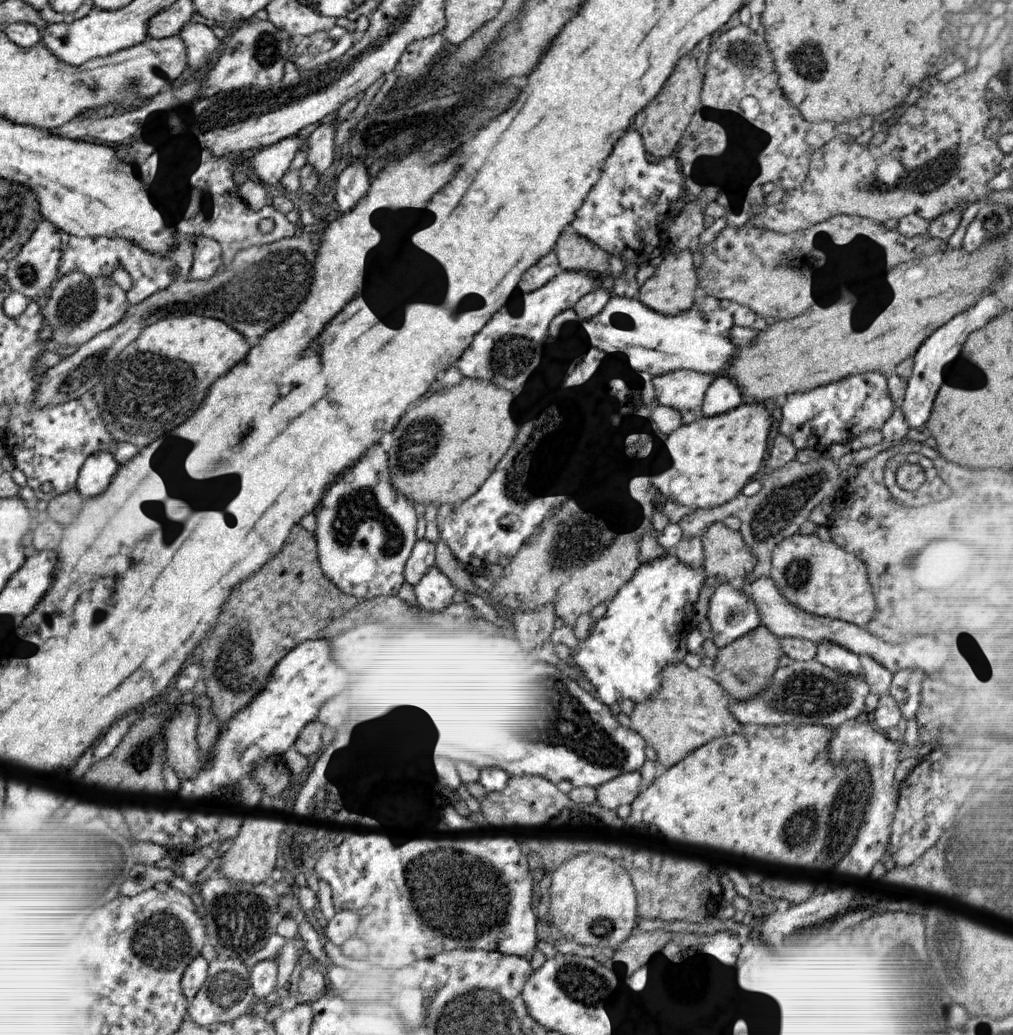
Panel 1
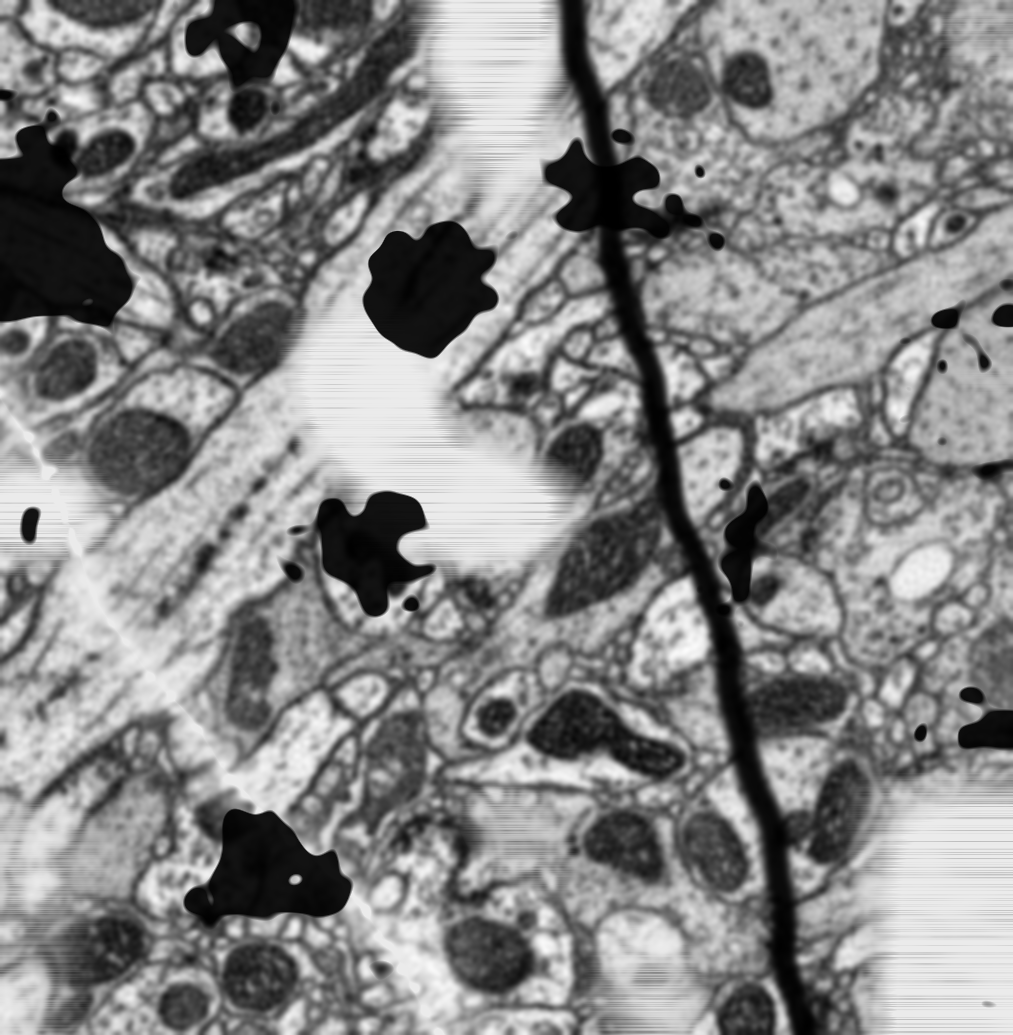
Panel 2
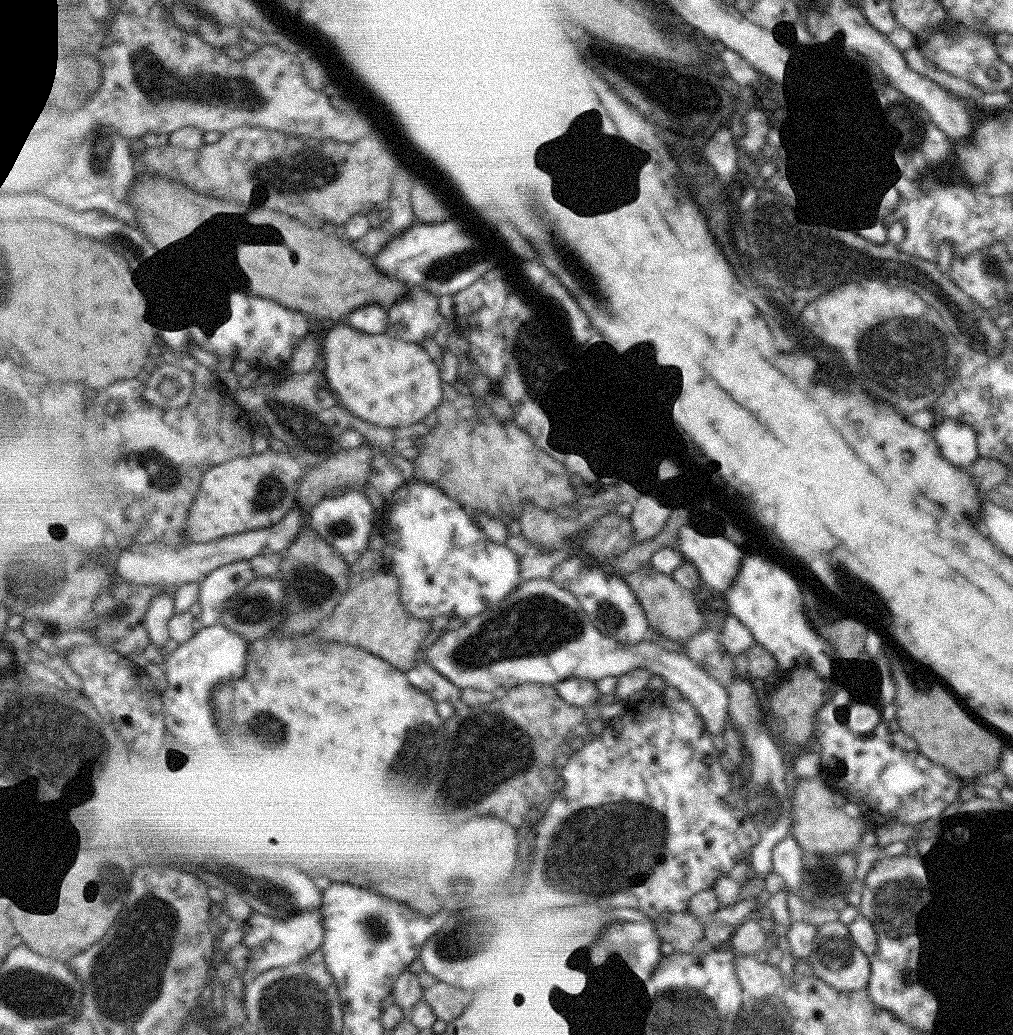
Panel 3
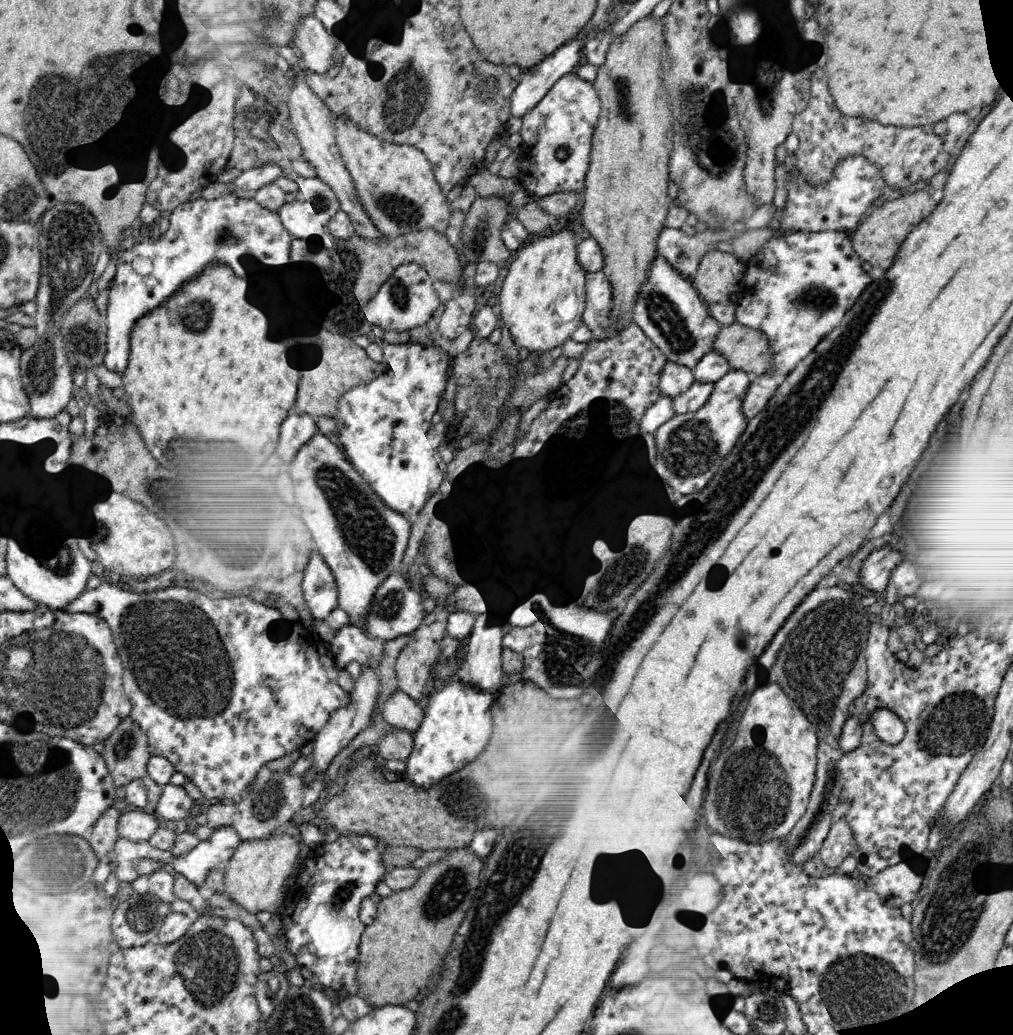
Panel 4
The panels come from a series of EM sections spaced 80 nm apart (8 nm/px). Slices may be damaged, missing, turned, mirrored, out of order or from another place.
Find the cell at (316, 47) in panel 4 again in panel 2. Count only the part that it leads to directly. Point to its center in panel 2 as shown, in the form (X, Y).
(949, 619)

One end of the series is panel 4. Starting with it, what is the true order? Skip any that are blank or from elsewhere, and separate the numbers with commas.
4, 3, 1, 2

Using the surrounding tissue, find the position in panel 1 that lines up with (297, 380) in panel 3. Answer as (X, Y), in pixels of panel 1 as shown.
(786, 464)

